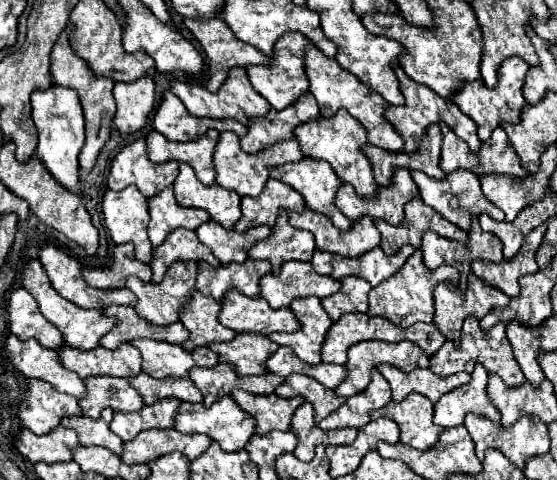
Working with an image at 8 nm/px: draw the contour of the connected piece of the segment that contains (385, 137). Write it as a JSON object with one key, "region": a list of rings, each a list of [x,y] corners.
{"region":[[[308,44],[304,54],[306,54],[304,68],[306,68],[306,76],[310,80],[310,92],[318,100],[322,116],[332,116],[332,114],[336,114],[336,110],[346,108],[366,128],[368,140],[372,146],[378,146],[378,148],[384,148],[390,152],[400,152],[404,148],[402,138],[396,136],[396,130],[392,128],[392,124],[386,122],[386,118],[382,116],[388,104],[378,92],[372,92],[372,88],[368,88],[368,84],[360,84],[360,80],[356,80],[356,76],[352,76],[350,72],[344,72],[344,68],[340,68],[334,58],[324,56],[324,52],[320,52],[314,44]]]}

